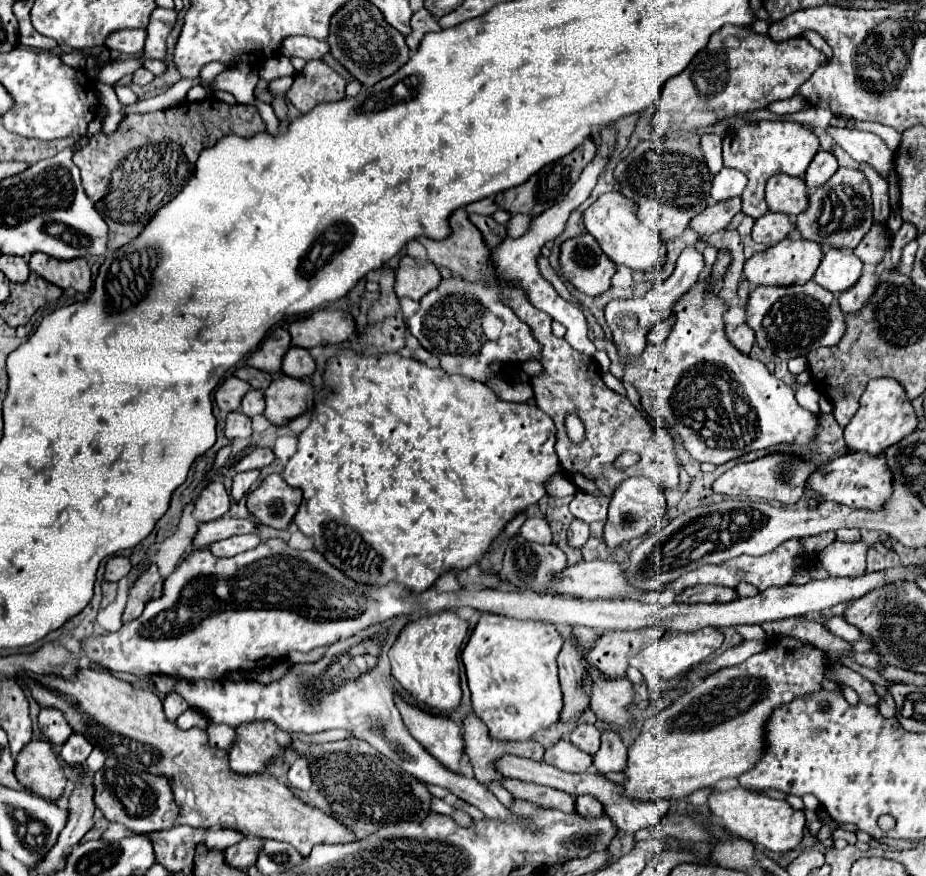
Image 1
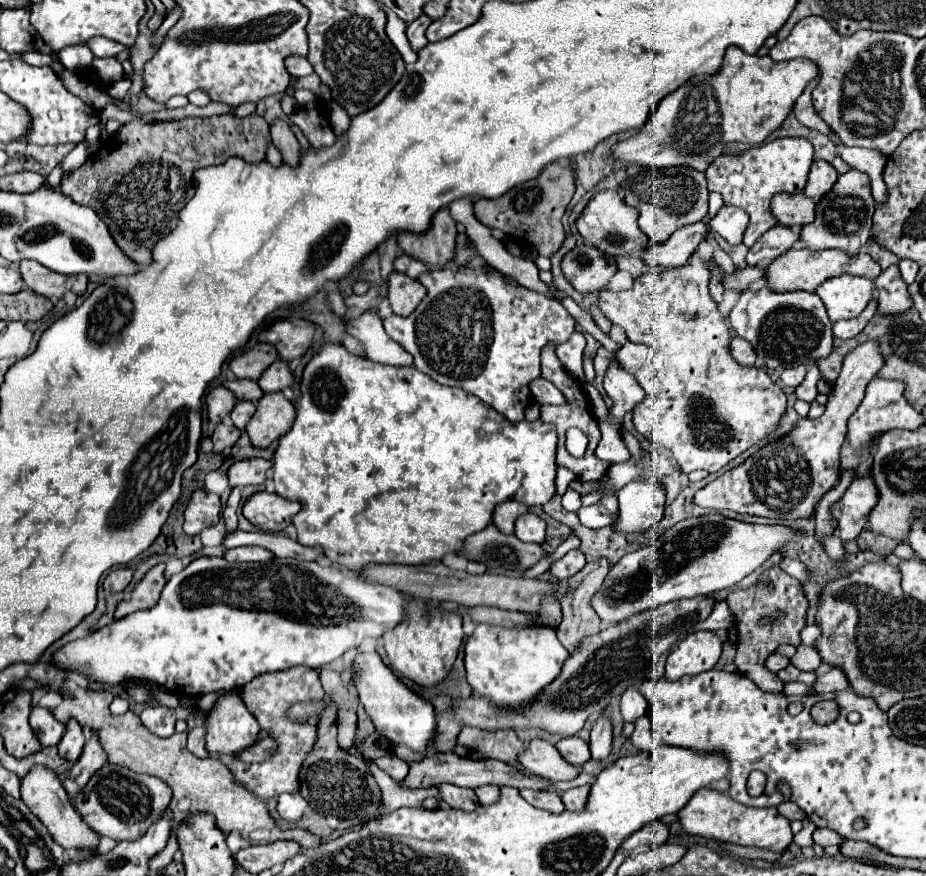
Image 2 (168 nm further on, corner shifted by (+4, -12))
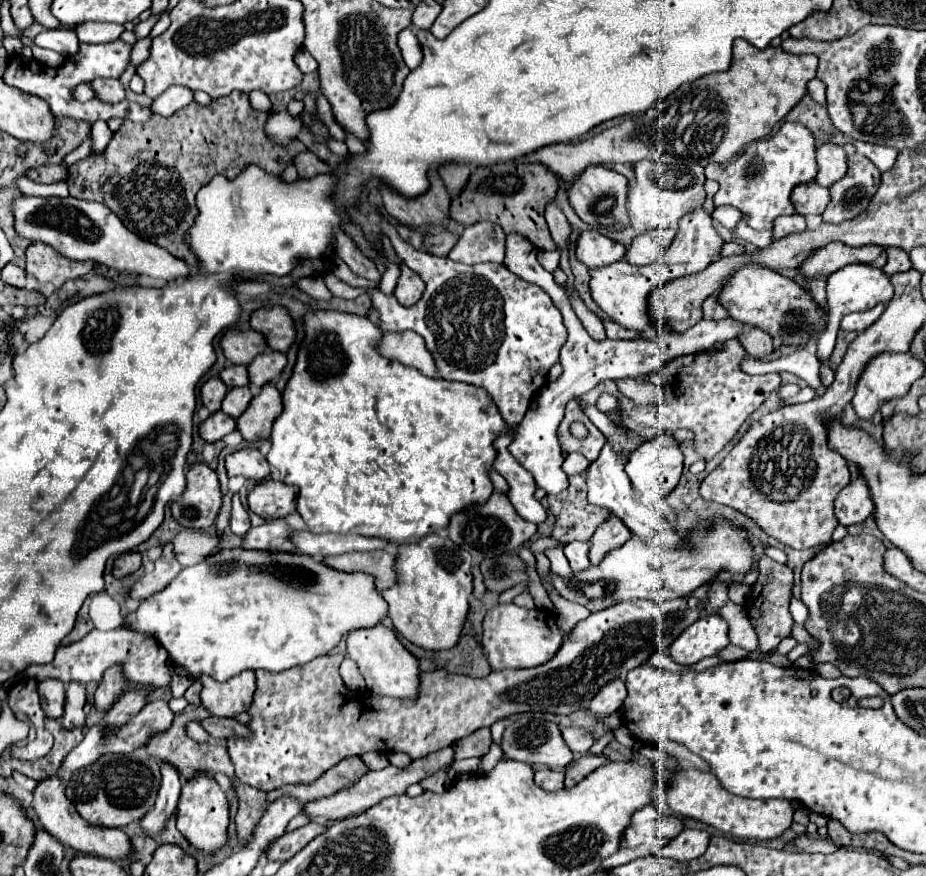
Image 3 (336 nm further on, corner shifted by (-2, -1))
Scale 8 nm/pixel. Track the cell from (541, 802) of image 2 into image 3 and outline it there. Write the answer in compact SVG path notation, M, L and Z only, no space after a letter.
M539 771L535 773L535 785L545 791L561 791L565 775L561 771Z

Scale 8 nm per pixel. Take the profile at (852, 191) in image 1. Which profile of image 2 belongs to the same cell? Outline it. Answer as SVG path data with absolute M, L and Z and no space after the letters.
M849 170L847 174L841 174L831 192L827 192L815 208L815 222L803 226L801 240L809 244L811 250L825 250L825 248L837 248L847 254L857 254L871 238L871 216L875 212L875 200L871 196L871 184L869 176L859 170Z

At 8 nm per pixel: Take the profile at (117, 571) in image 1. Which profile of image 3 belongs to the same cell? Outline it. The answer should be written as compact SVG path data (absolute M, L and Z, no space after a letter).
M131 551L131 553L119 555L119 557L115 559L115 563L113 563L113 575L115 575L117 579L121 579L121 577L125 577L125 575L135 573L139 567L141 567L141 555L135 553L135 551Z

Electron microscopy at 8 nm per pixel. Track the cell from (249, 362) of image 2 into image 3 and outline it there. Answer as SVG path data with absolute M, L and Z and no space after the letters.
M229 329L221 339L221 347L223 347L225 357L233 365L249 365L257 355L269 349L265 337L253 329L249 331Z

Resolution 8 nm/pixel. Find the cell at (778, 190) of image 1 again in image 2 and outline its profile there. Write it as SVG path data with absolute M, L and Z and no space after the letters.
M777 194L771 210L783 226L805 226L815 220L815 202L805 194Z

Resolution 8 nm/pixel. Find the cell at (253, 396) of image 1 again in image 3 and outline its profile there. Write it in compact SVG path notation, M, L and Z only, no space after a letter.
M233 387L233 389L229 389L221 409L223 409L223 413L227 413L227 415L237 419L249 407L251 399L253 399L253 393L251 393L249 387Z

